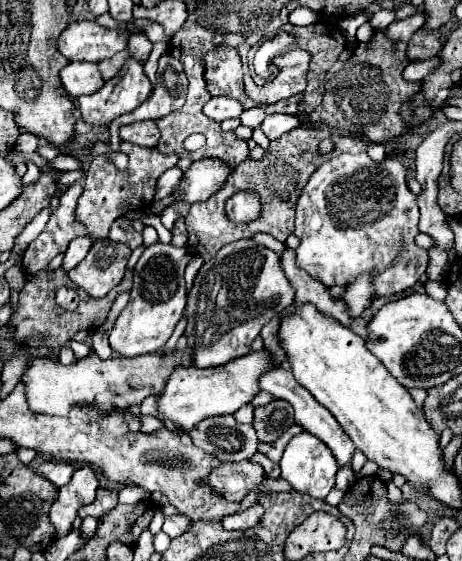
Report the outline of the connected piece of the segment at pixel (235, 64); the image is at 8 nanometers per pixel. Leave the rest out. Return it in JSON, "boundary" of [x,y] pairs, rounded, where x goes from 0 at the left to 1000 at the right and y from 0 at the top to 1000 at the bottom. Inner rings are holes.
{"boundary":[[[468,84],[446,102],[446,152],[459,173],[485,169],[515,176],[524,184],[537,180],[524,148],[524,112],[519,98],[506,84]]]}

